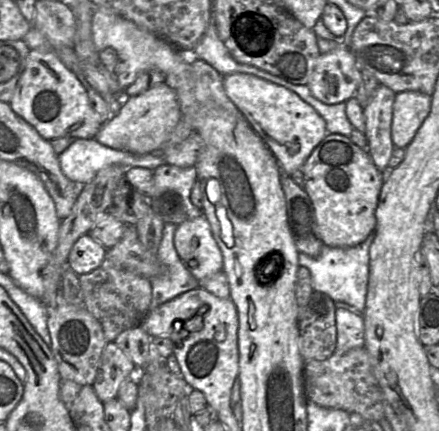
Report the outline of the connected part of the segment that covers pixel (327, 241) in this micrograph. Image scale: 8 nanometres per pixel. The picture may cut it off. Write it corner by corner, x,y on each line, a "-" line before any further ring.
328,133
313,150
301,168
304,190
309,195
315,211
319,237
324,245
350,248
364,242
376,228
376,208
384,180
395,168
387,167
383,172
374,164
367,151
354,144
349,137

